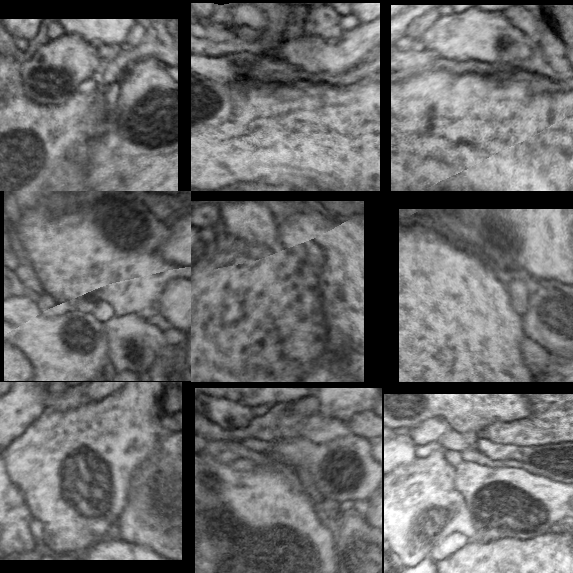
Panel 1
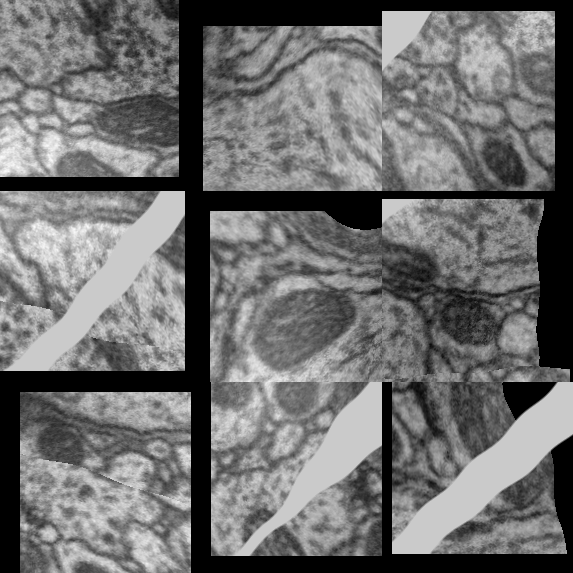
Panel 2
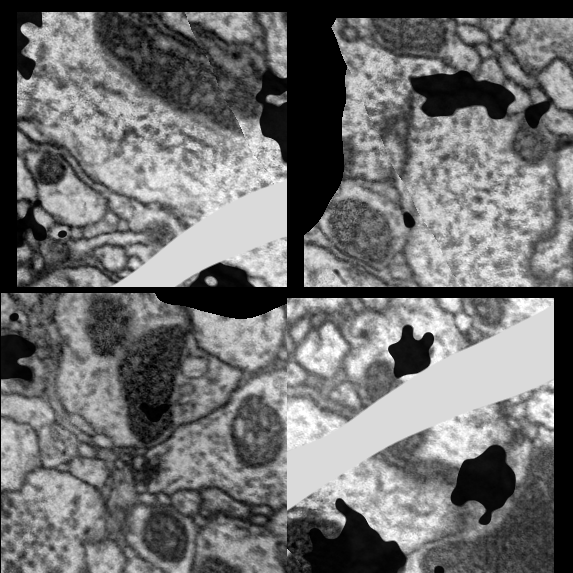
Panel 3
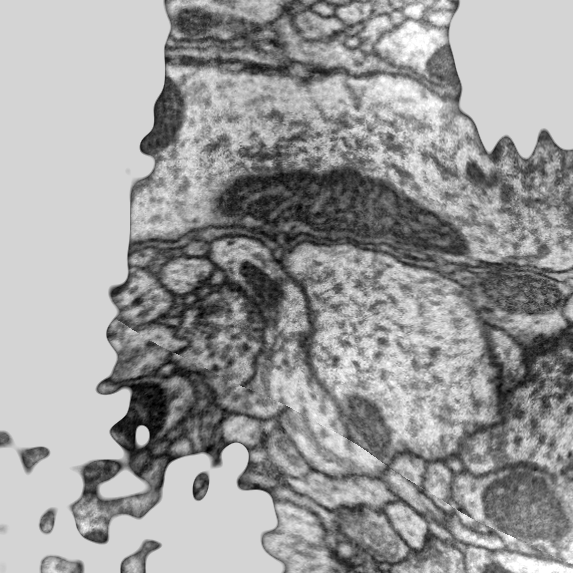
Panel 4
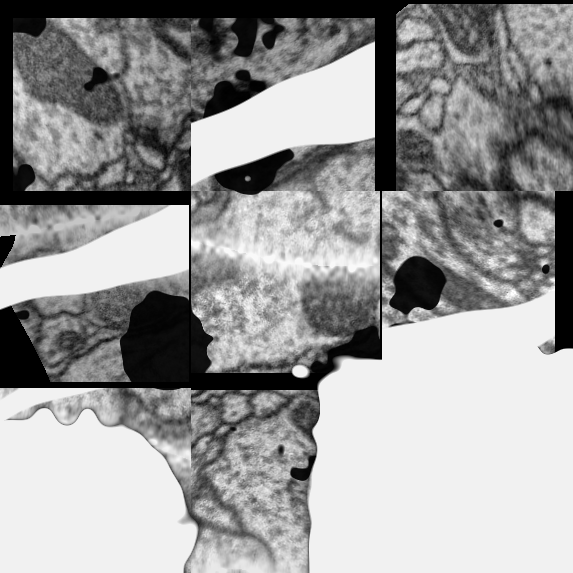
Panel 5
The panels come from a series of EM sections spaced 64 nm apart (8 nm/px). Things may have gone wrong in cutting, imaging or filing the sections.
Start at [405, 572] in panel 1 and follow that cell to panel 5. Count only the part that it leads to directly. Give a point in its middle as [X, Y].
[417, 56]

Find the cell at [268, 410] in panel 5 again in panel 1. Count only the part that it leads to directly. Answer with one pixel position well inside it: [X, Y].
[434, 428]

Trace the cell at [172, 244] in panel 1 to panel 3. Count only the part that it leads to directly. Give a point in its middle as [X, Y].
[322, 351]

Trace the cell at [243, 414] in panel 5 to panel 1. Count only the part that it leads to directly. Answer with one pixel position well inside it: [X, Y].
[452, 440]

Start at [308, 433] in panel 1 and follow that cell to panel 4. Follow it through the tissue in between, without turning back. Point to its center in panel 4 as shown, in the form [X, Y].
[376, 493]

